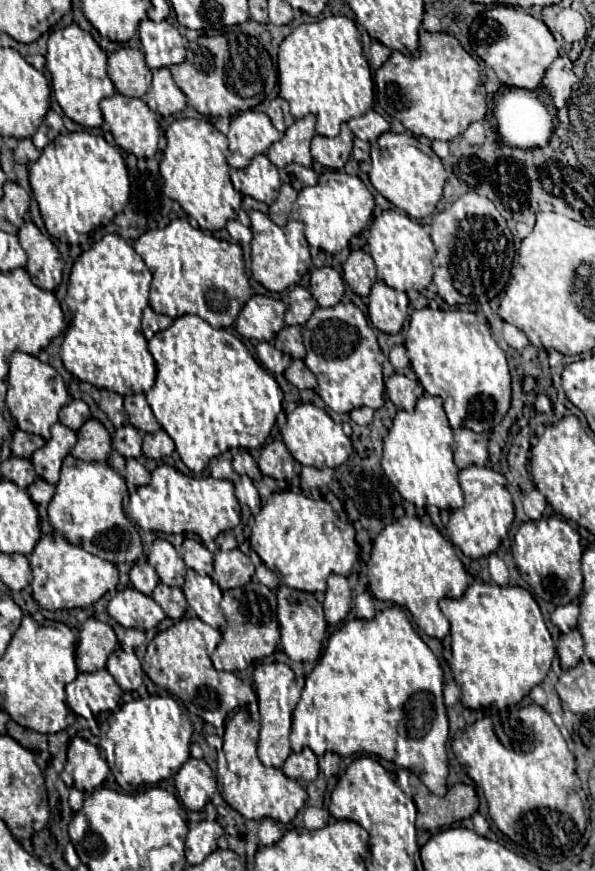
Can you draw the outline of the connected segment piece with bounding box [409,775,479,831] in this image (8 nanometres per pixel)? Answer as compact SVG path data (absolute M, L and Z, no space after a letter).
M409 775L409 783L413 787L413 801L417 805L417 827L421 831L437 831L449 827L455 821L471 817L479 807L477 793L471 785L455 783L453 787L449 787L447 795L439 799L429 793L429 789L415 775Z

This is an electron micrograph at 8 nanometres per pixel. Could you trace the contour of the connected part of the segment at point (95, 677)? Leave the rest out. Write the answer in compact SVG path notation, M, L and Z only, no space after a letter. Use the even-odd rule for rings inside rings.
M99 669L95 673L79 673L76 679L66 686L65 691L70 709L87 720L97 718L95 715L103 711L115 711L119 707L119 699L123 693L115 679L107 673L107 669Z

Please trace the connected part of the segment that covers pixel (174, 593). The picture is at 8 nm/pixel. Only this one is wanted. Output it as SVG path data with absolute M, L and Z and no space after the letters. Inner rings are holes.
M159 583L151 597L161 605L165 615L171 617L171 619L181 619L185 609L187 609L185 595L183 595L183 591L179 587L169 587L169 585Z

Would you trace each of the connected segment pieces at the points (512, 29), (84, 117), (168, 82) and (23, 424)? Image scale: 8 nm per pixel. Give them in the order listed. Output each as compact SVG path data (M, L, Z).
M493 5L485 9L471 25L471 47L473 51L499 75L499 79L509 87L535 89L547 67L559 55L559 43L553 39L551 31L541 19L531 17L529 13L517 7Z
M77 23L51 31L47 47L47 71L51 73L53 93L63 113L87 129L101 127L103 115L99 109L99 101L115 93L115 85L107 75L107 53Z
M167 67L153 73L153 85L143 98L148 107L161 117L169 117L177 111L183 111L187 101L183 91L175 85L171 71Z
M15 351L11 355L7 377L7 407L11 415L17 419L19 429L49 439L49 429L53 423L57 423L57 413L67 401L69 393L65 389L63 377L51 365L41 363L37 357L23 351Z

